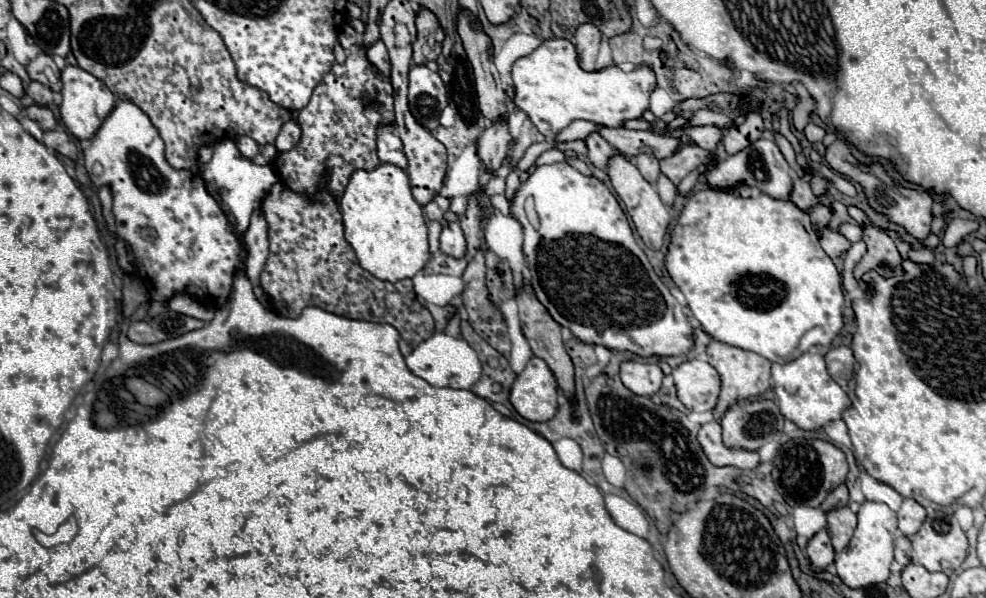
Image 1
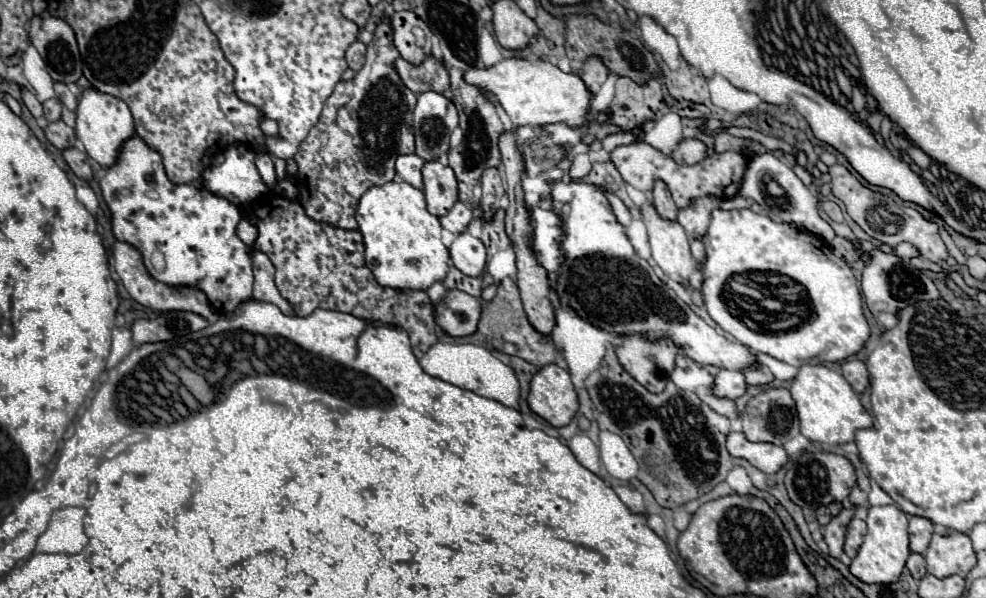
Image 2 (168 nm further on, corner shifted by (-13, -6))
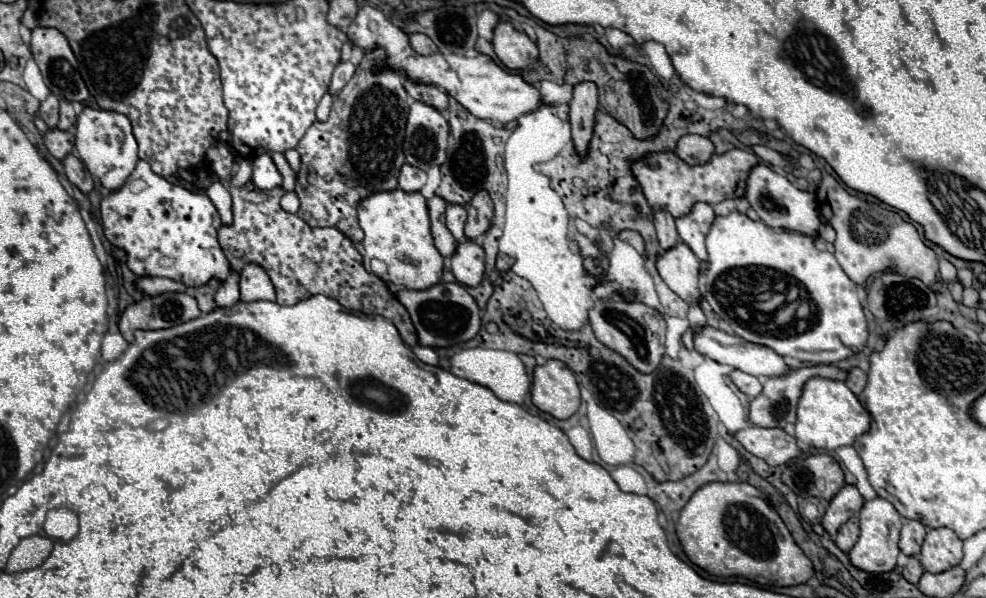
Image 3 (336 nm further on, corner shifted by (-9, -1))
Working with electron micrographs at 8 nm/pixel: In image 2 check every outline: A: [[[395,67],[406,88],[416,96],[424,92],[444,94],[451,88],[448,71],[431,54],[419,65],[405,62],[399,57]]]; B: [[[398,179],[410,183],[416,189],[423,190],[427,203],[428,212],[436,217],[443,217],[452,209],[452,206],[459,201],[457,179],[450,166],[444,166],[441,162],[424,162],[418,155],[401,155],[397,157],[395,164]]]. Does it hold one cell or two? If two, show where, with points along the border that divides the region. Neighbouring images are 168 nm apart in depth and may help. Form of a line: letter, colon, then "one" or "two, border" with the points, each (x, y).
A: one
B: two, border (425, 162), (421, 168), (423, 189)

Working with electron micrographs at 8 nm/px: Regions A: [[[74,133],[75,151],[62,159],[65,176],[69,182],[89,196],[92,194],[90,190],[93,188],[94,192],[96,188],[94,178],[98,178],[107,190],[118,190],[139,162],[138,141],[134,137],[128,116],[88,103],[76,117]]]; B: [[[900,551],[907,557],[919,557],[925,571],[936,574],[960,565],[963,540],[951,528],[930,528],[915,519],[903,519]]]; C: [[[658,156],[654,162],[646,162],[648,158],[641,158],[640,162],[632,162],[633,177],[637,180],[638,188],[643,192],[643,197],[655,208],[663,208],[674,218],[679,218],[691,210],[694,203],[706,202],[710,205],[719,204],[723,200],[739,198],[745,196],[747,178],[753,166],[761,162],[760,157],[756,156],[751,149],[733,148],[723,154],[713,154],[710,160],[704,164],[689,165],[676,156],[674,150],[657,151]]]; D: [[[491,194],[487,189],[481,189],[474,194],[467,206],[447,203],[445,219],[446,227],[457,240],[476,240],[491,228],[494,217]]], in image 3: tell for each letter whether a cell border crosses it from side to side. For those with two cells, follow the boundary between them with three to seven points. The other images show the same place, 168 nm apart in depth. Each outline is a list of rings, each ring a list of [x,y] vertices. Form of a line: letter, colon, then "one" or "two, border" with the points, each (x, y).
A: two, border (74, 152), (84, 165), (93, 178)
B: two, border (927, 529), (918, 552), (919, 556)
C: one
D: two, border (466, 206), (465, 222), (465, 238)

